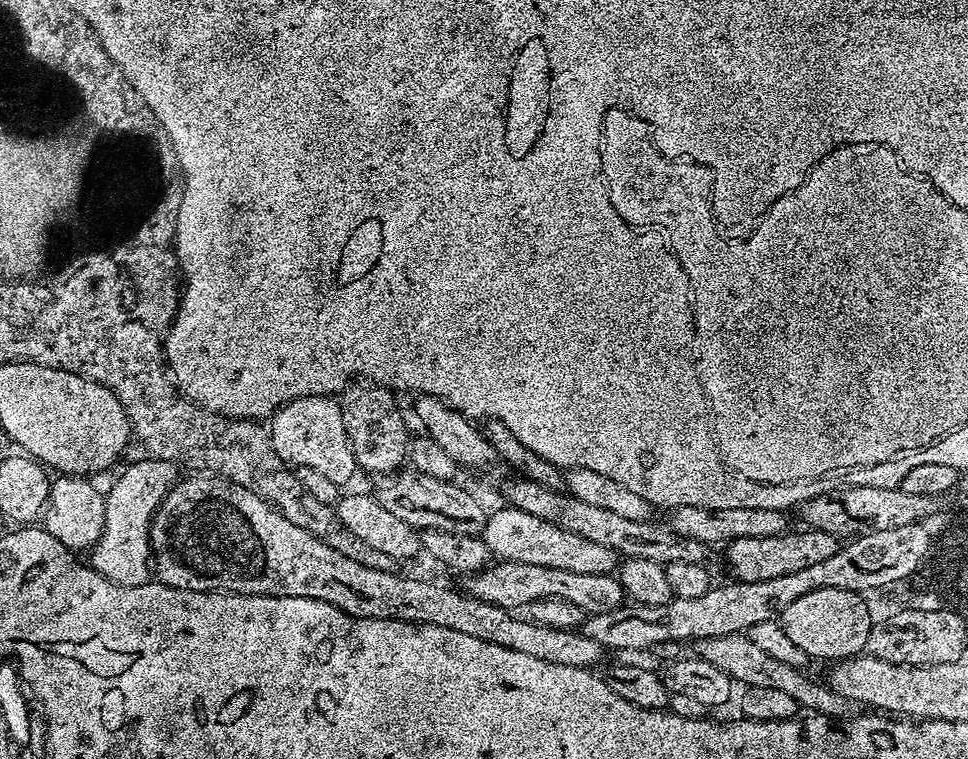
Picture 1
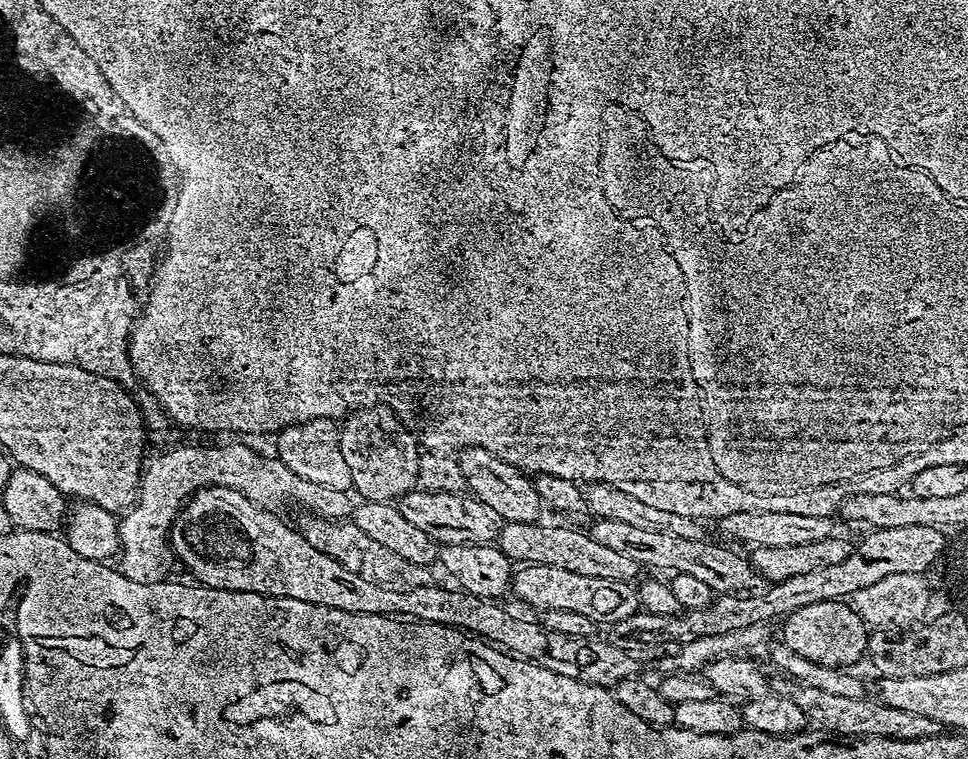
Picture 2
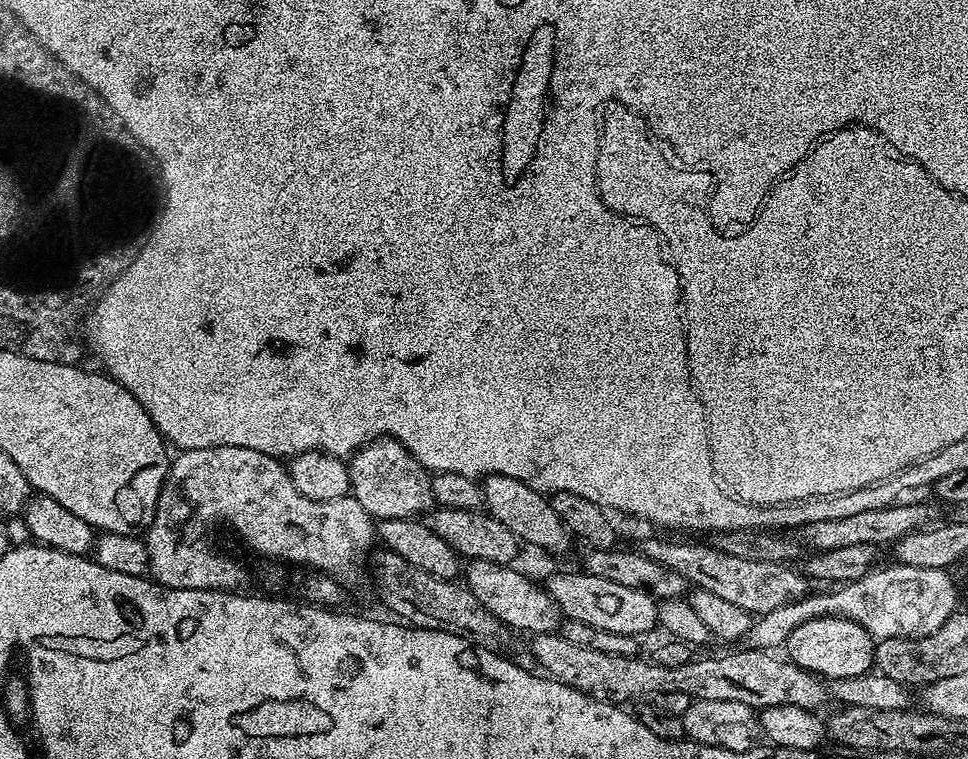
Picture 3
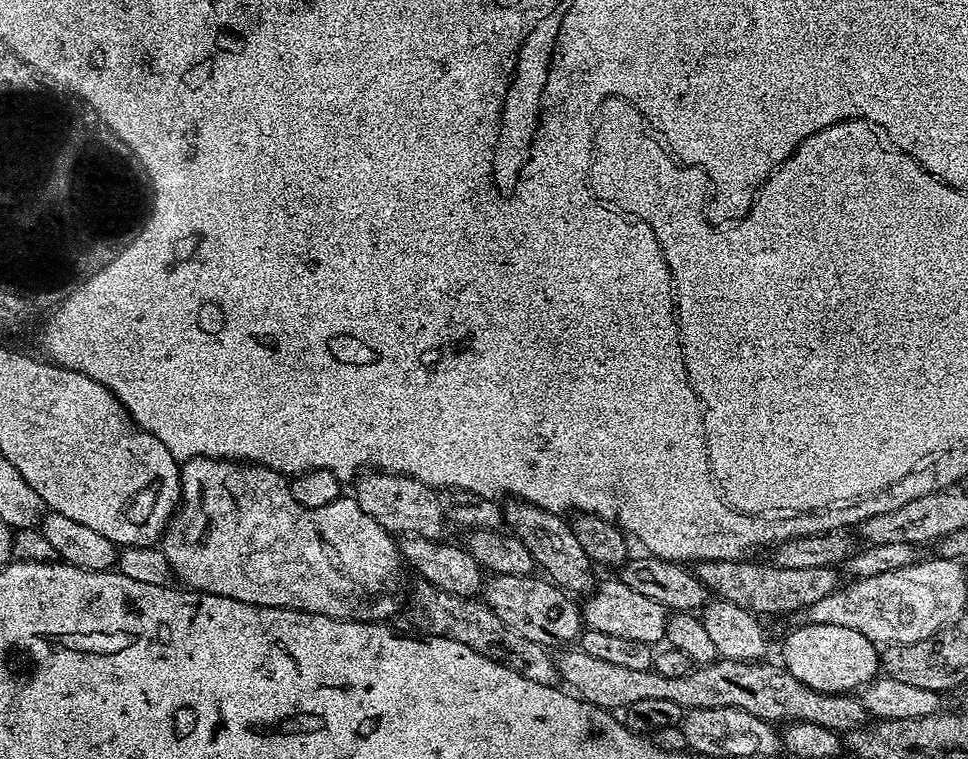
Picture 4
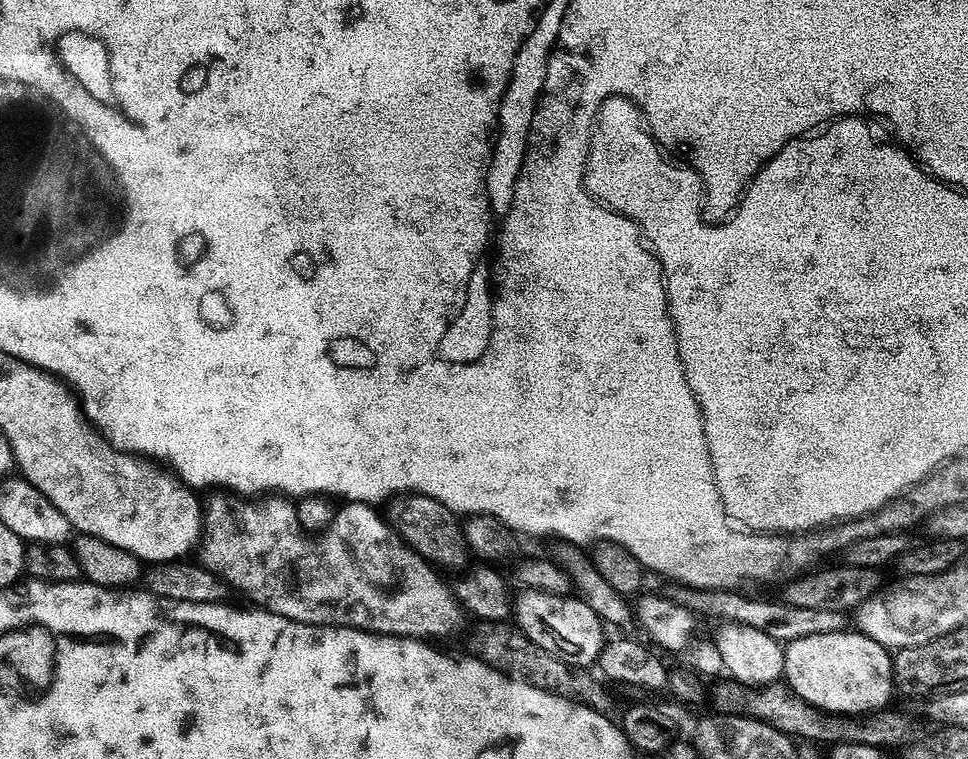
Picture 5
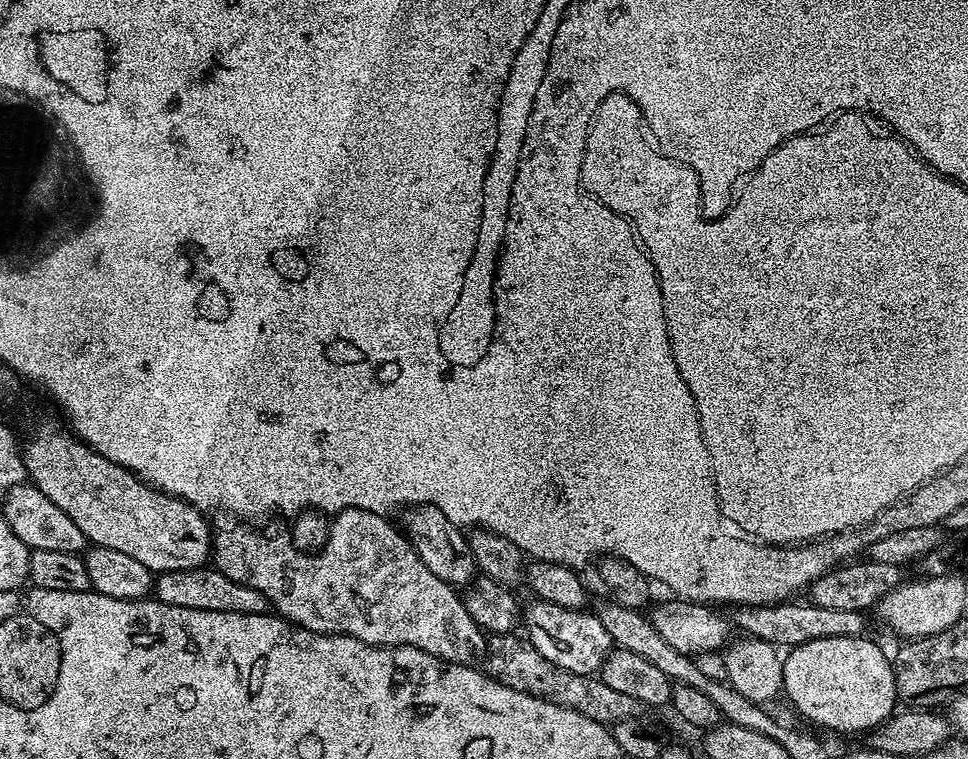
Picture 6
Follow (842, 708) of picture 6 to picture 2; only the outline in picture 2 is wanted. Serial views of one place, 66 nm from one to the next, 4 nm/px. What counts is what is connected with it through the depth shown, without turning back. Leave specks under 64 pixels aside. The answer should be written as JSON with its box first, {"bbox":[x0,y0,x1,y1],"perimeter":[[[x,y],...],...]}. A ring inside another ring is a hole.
{"bbox":[783,600,869,669],"perimeter":[[[826,600],[810,602],[810,606],[802,606],[794,610],[783,621],[784,643],[794,650],[794,654],[802,654],[802,658],[810,658],[810,662],[825,664],[831,668],[847,669],[848,664],[856,664],[865,659],[868,650],[869,625],[855,611],[851,603],[844,600]]]}

